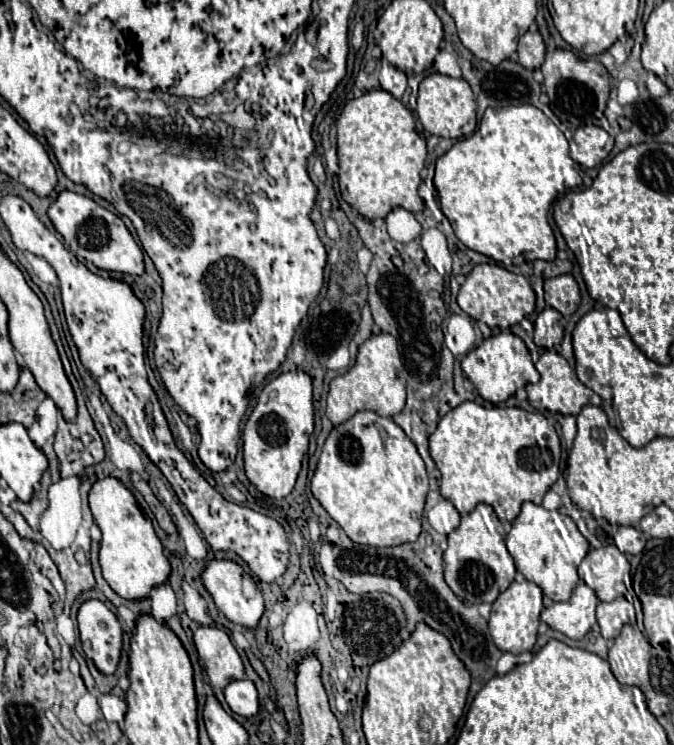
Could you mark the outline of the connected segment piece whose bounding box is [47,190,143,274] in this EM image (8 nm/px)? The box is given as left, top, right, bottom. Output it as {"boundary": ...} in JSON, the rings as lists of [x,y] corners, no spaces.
{"boundary":[[[63,190],[57,200],[49,206],[49,218],[55,230],[63,236],[65,244],[85,260],[93,262],[101,270],[115,270],[115,272],[129,272],[129,274],[143,274],[143,250],[133,240],[131,232],[123,224],[119,216],[99,206],[95,200],[75,194],[71,190]]]}

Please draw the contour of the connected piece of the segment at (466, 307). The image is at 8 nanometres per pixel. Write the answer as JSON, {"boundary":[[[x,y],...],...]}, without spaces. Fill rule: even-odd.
{"boundary":[[[477,264],[467,274],[465,284],[461,286],[461,290],[457,294],[457,304],[473,320],[485,322],[491,328],[507,330],[507,328],[519,324],[531,312],[535,312],[535,292],[523,276],[513,274],[513,272],[505,270],[503,266]]]}

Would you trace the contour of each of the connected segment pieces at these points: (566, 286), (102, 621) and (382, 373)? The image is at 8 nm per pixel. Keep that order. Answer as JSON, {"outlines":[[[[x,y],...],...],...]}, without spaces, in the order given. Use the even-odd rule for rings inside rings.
{"outlines":[[[[563,274],[563,276],[545,280],[545,302],[551,308],[559,310],[565,318],[569,318],[581,302],[579,286],[575,278],[571,274]]],[[[87,600],[77,612],[81,648],[95,662],[99,672],[113,674],[121,656],[121,626],[117,616],[101,602]]],[[[383,332],[379,336],[371,336],[359,346],[355,366],[349,372],[339,374],[331,382],[327,394],[327,412],[325,412],[327,418],[333,422],[333,426],[339,426],[341,422],[347,422],[353,414],[361,410],[373,410],[383,418],[397,416],[405,408],[405,400],[407,400],[405,380],[401,376],[401,370],[403,364],[399,358],[395,338]]]]}

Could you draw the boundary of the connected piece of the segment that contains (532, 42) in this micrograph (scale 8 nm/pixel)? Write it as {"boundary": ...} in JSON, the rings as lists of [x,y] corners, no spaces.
{"boundary":[[[525,32],[519,38],[517,54],[519,54],[521,66],[525,66],[527,70],[537,70],[545,60],[545,44],[543,44],[541,34],[539,32]]]}

